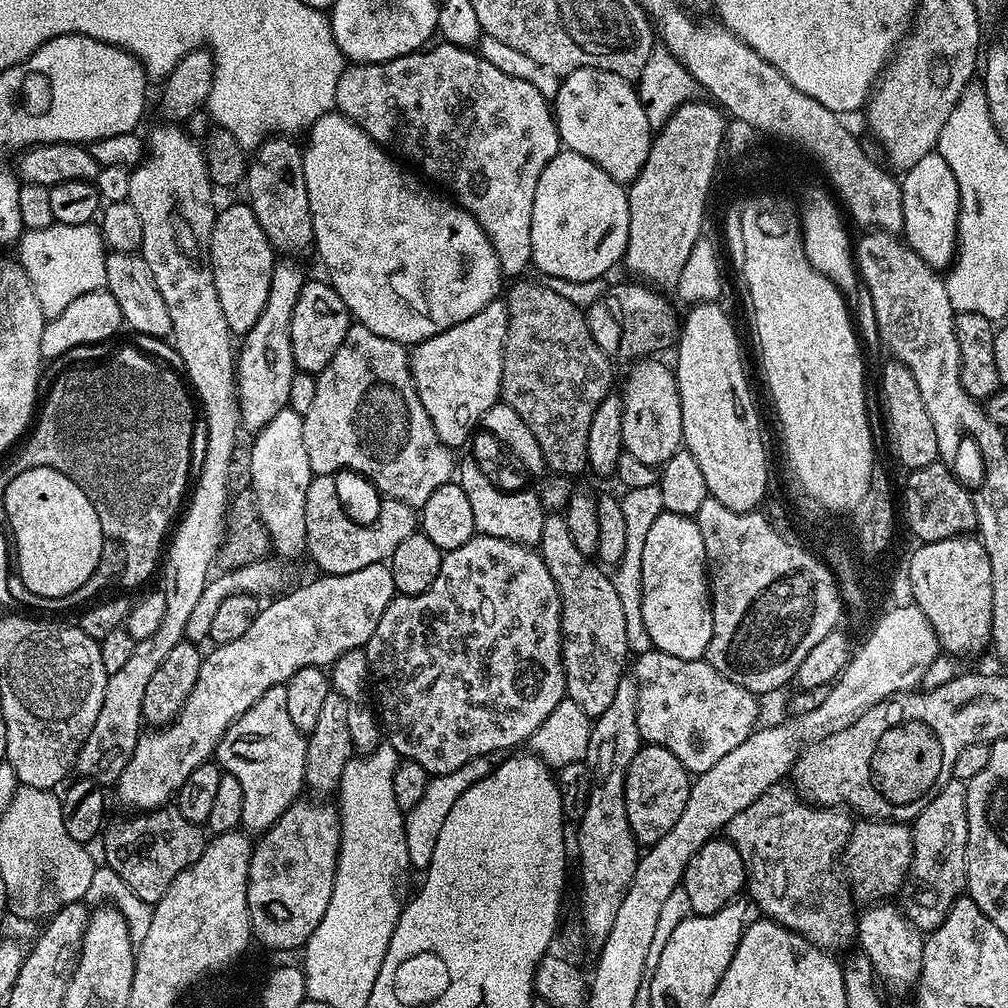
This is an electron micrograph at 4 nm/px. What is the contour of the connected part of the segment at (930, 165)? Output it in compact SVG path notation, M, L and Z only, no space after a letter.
M939 151L918 158L914 166L903 173L899 181L902 194L903 237L908 247L915 250L918 258L931 268L944 270L956 259L958 251L958 218L960 217L960 195L954 170L942 158Z

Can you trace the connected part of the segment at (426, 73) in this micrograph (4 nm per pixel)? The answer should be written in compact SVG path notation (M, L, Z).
M439 43L381 64L349 63L338 78L336 108L389 153L412 160L413 169L421 168L416 170L429 181L437 180L441 189L449 188L444 190L451 193L455 203L465 208L488 235L501 273L505 277L519 277L532 264L530 226L538 178L550 158L562 151L556 117L549 101L530 82L502 74L498 66L490 66L475 51L459 48L457 44Z

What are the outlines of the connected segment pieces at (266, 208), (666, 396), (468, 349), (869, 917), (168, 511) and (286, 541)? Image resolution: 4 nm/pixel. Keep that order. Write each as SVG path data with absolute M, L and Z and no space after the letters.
M276 134L265 139L264 143L256 149L251 157L252 165L248 168L248 196L247 203L252 205L254 218L258 218L258 226L266 234L266 238L272 243L277 253L288 258L299 257L299 252L304 252L313 247L314 226L310 214L310 198L306 194L306 174L304 173L304 153L301 145L296 145L292 138L285 138Z
M644 358L628 372L624 380L622 399L622 442L624 452L632 455L640 464L663 466L682 446L682 406L676 374L656 358Z
M503 299L491 300L482 310L434 338L411 345L408 369L418 398L447 448L459 450L483 421L486 410L500 400L502 358L508 329L508 306Z
M878 902L867 907L857 917L857 943L861 951L867 954L873 973L884 982L894 994L904 994L915 989L920 981L924 965L924 941L921 931L908 916L892 902Z
M120 348L113 356L97 364L68 368L53 382L48 397L45 400L43 397L34 427L28 432L32 437L32 448L20 456L21 470L38 466L58 470L73 480L84 491L86 498L90 498L94 510L98 510L98 522L102 522L105 537L122 546L122 581L128 588L146 583L155 572L157 575L170 529L190 488L188 467L194 464L194 400L185 381L181 377L180 380L170 369L155 364L146 353L136 348Z
M286 407L262 431L255 433L252 453L248 456L248 472L252 475L250 491L256 499L256 514L266 526L272 540L271 551L280 556L301 556L306 552L306 486L312 481L310 457L302 442L304 418Z

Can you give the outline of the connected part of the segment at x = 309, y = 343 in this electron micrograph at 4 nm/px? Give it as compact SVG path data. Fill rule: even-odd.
M305 279L290 318L290 346L294 352L294 362L299 371L313 374L320 373L330 358L334 358L350 327L350 313L342 298L331 284L320 280Z

